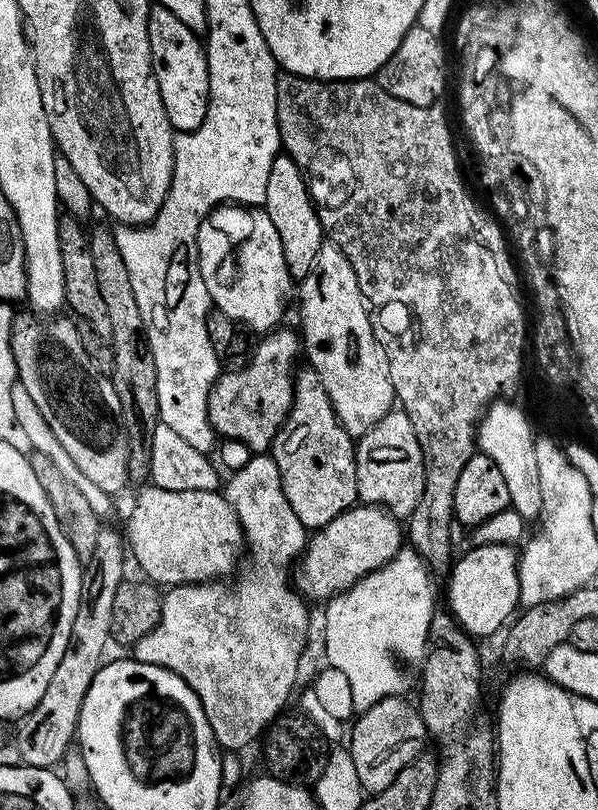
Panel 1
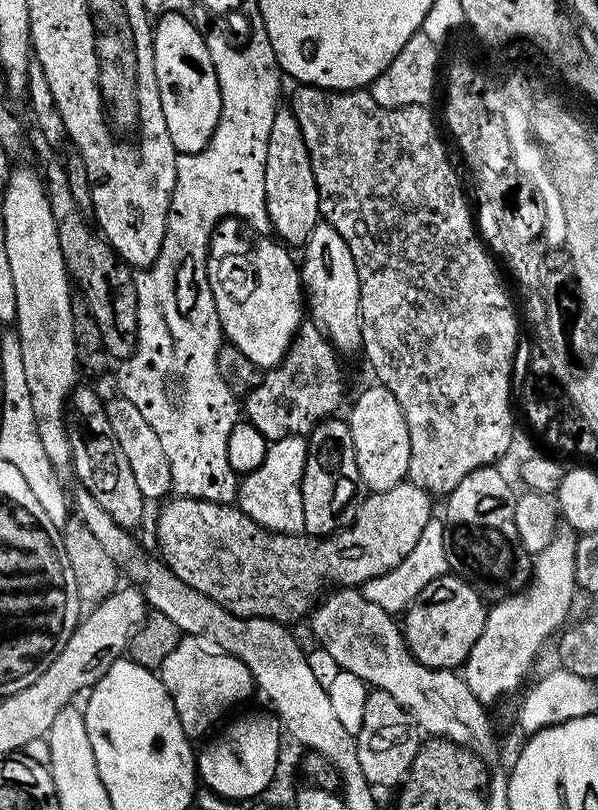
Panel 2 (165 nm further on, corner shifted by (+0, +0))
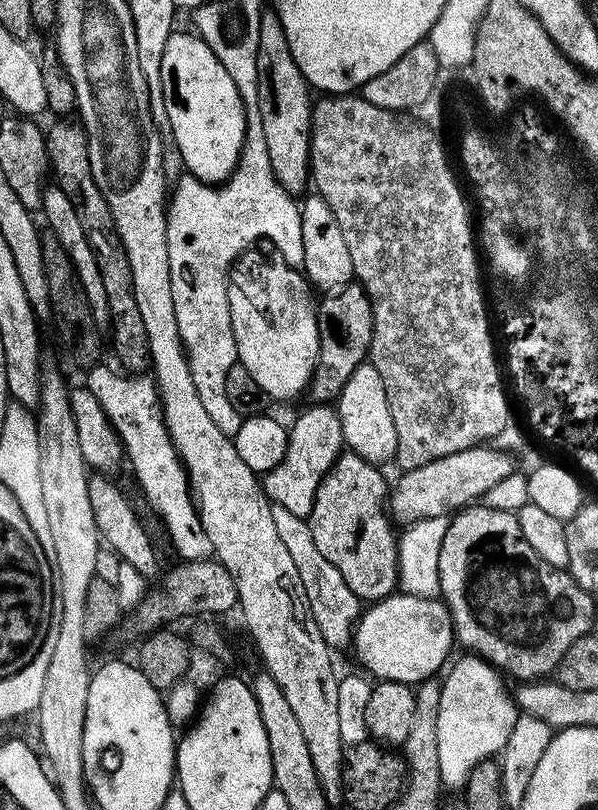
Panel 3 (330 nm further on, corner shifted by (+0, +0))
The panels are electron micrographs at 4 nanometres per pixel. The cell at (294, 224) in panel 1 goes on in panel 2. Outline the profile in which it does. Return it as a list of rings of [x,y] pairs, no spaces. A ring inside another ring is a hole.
[[[288,106],[277,107],[274,126],[270,126],[270,142],[266,146],[266,210],[271,231],[276,231],[275,235],[288,246],[307,244],[310,234],[322,220],[318,186],[302,138],[302,126],[298,126],[298,118],[294,118]]]

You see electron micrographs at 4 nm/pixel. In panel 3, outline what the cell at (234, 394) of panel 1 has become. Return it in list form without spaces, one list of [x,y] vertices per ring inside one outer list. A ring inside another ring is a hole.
[[[359,282],[343,284],[342,287],[329,291],[325,296],[328,297],[324,301],[321,299],[316,309],[320,356],[316,360],[316,368],[312,371],[312,381],[308,383],[306,396],[309,396],[309,401],[331,405],[339,397],[342,386],[346,386],[346,382],[350,380],[350,374],[360,363],[369,359],[372,351],[372,303]]]

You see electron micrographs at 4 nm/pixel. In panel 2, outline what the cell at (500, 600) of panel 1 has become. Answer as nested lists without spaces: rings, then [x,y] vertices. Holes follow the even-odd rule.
[[[463,575],[434,578],[402,616],[405,641],[414,658],[432,668],[459,669],[486,626],[486,601]]]

